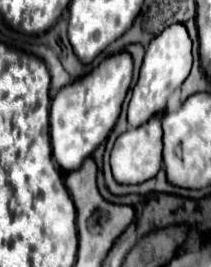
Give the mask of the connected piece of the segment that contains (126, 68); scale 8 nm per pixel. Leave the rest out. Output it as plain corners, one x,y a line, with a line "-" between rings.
118,52
118,54
112,54
106,60
102,60
84,78
78,78
76,82
58,90
58,94
52,98
52,104
50,104
50,142
52,142
52,154
62,170
70,172
74,168
80,168
82,160
88,158
108,138
110,130
114,128
114,124
120,116
120,108
122,108
124,96
130,88
130,82
132,82
132,58
128,52

